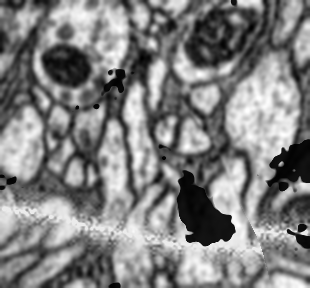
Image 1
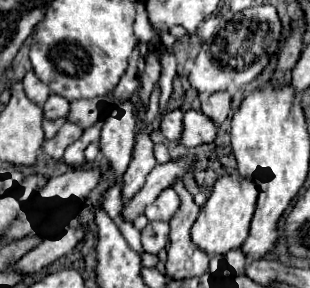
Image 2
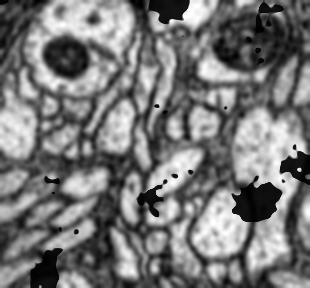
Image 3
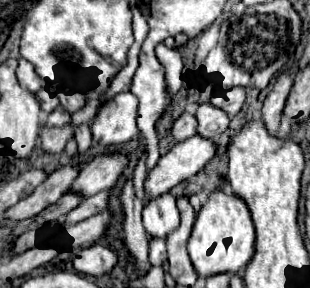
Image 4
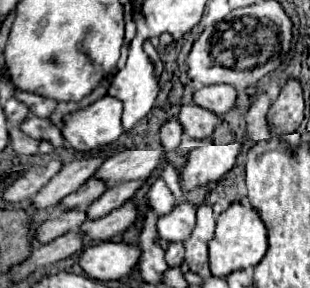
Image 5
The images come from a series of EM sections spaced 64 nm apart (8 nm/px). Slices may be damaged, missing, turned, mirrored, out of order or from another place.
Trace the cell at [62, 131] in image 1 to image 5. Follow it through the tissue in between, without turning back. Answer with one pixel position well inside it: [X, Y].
[15, 112]

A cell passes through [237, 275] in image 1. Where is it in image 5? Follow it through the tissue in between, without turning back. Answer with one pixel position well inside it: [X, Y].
[240, 281]

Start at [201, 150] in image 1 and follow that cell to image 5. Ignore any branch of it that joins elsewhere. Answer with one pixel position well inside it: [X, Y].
[199, 122]

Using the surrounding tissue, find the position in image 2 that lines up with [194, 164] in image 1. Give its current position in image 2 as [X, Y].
[193, 155]

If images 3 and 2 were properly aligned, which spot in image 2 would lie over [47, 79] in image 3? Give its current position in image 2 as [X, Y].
[51, 80]

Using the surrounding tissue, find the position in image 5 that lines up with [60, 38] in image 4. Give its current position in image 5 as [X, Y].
[50, 40]

